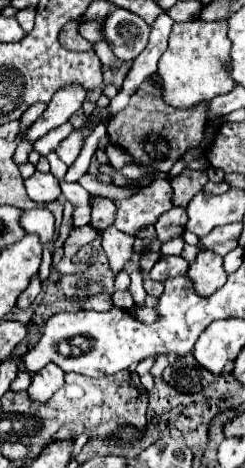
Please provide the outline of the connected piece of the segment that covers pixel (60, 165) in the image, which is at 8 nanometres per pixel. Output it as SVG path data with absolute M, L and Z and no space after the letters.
M53 151L53 153L49 153L47 155L47 159L49 159L49 163L51 163L51 173L57 177L57 179L63 179L63 175L67 173L67 165L57 157L57 153Z

